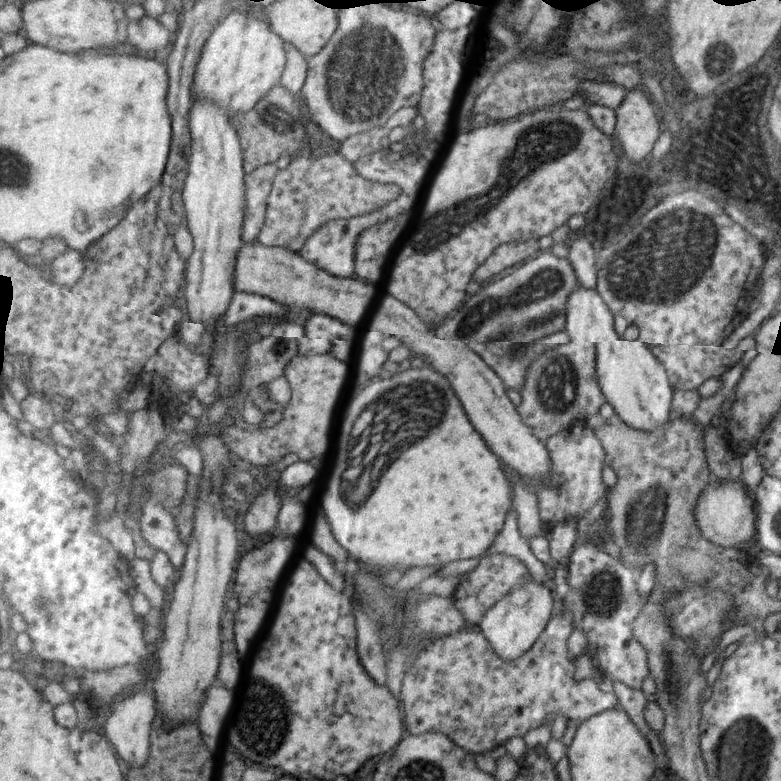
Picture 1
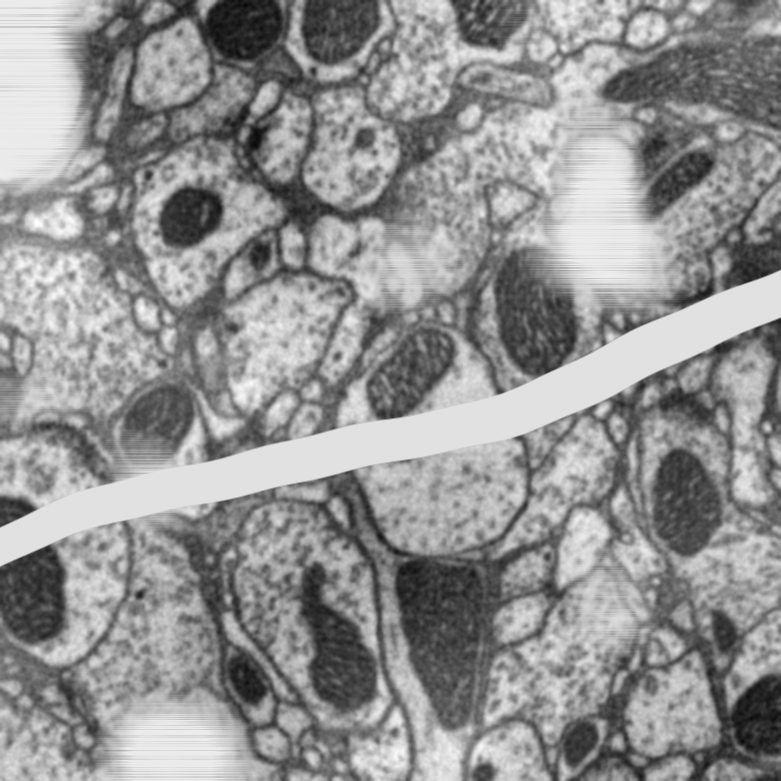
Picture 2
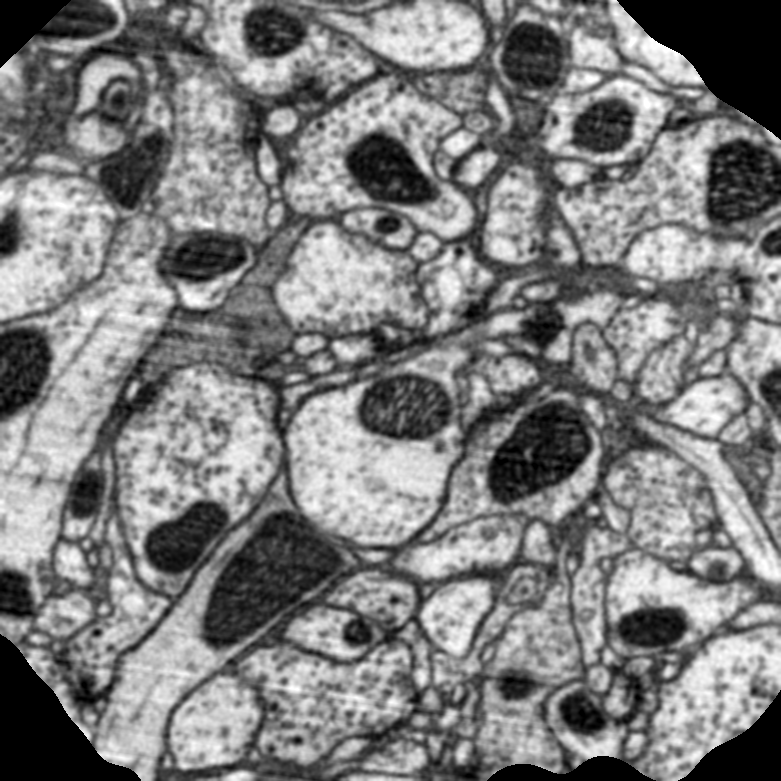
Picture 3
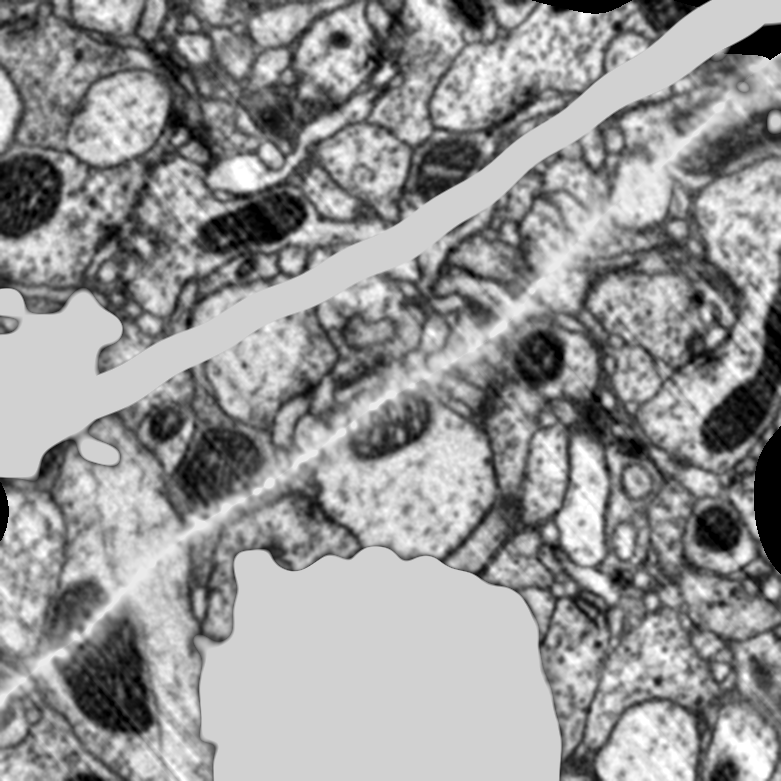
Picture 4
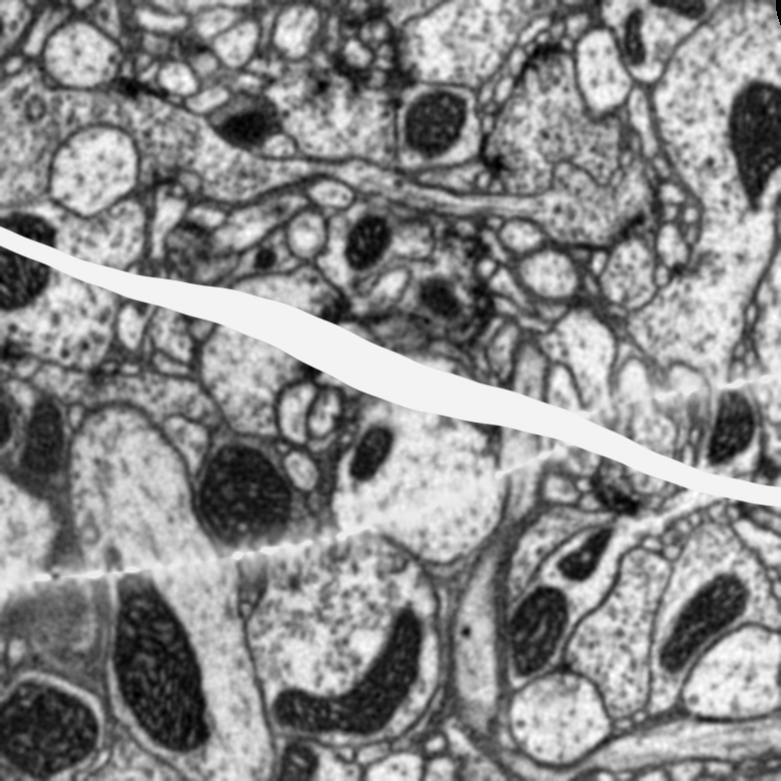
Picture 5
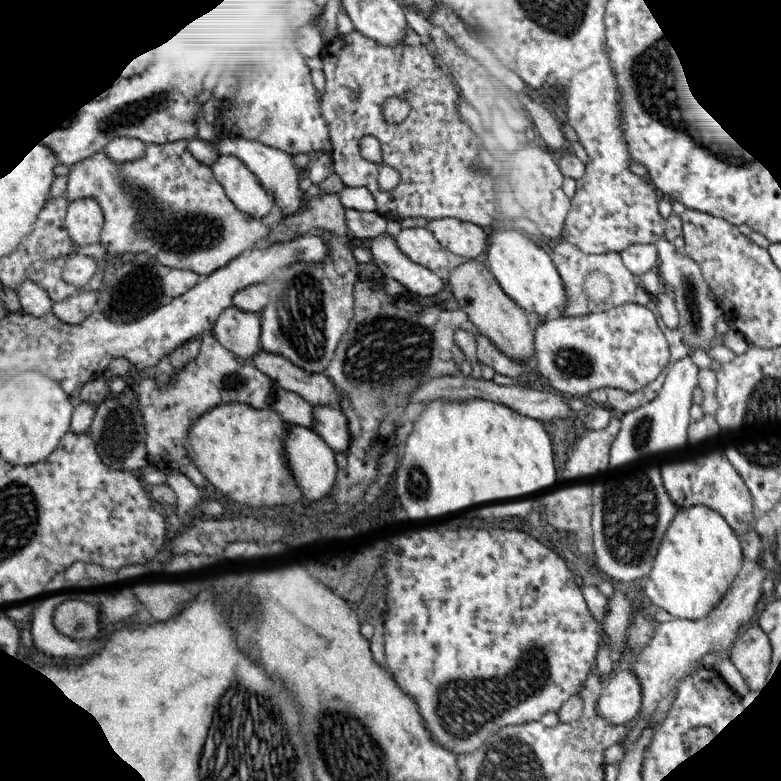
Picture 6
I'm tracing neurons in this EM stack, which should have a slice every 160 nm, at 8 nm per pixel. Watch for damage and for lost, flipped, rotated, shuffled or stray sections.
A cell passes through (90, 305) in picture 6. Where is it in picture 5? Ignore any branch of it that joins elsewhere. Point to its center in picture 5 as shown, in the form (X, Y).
(215, 95)

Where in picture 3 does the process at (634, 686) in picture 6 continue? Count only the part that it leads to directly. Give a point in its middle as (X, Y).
(70, 564)

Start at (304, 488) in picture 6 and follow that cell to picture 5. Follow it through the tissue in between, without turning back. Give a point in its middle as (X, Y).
(294, 410)

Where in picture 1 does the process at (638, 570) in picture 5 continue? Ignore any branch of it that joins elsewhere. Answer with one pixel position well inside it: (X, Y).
(461, 688)

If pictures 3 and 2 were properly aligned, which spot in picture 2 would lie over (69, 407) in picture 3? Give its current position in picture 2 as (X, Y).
(185, 649)

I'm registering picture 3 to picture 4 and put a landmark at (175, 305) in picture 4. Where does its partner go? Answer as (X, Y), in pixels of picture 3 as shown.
(319, 204)

